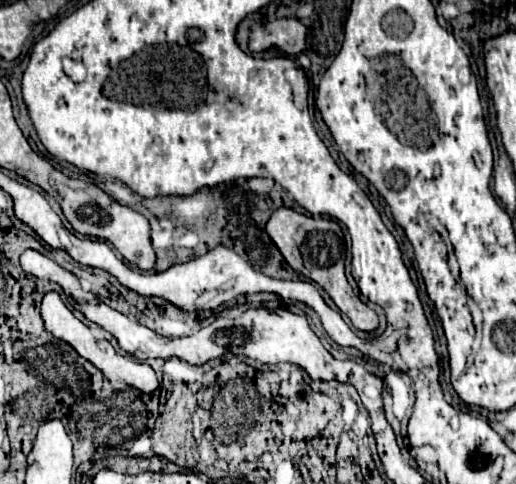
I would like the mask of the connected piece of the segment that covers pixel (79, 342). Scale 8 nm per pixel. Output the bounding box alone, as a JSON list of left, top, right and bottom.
[41,292,159,394]

